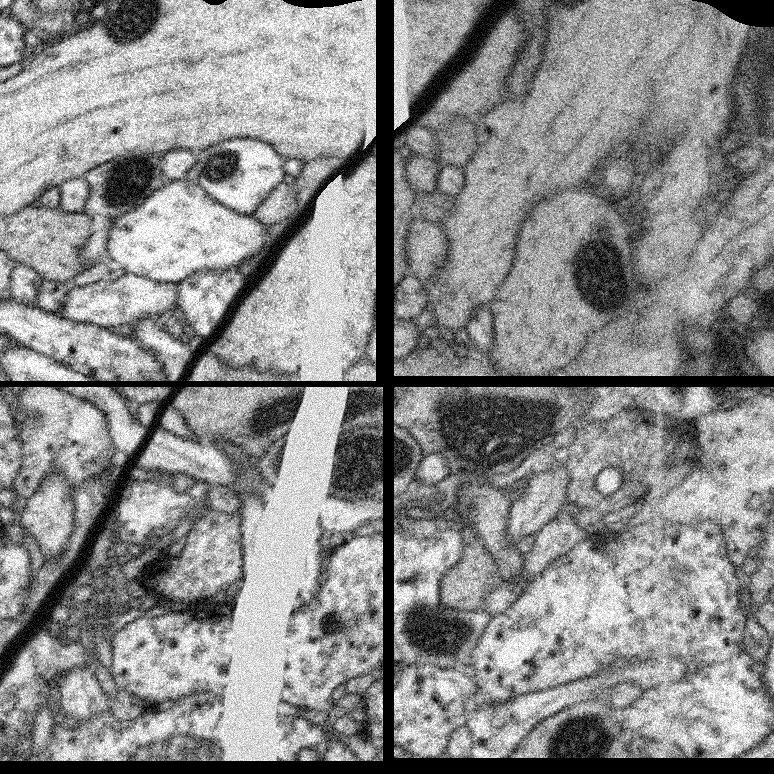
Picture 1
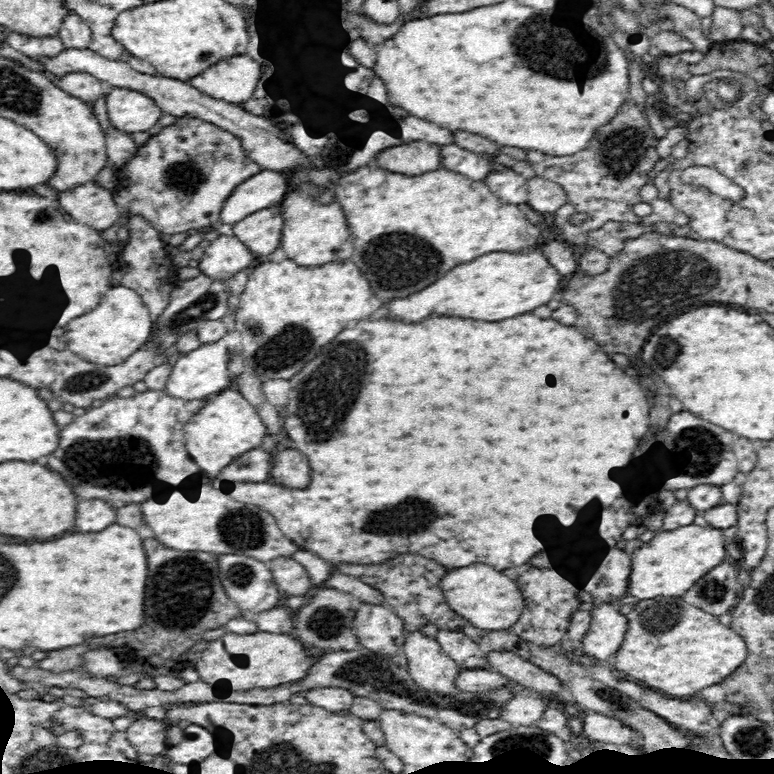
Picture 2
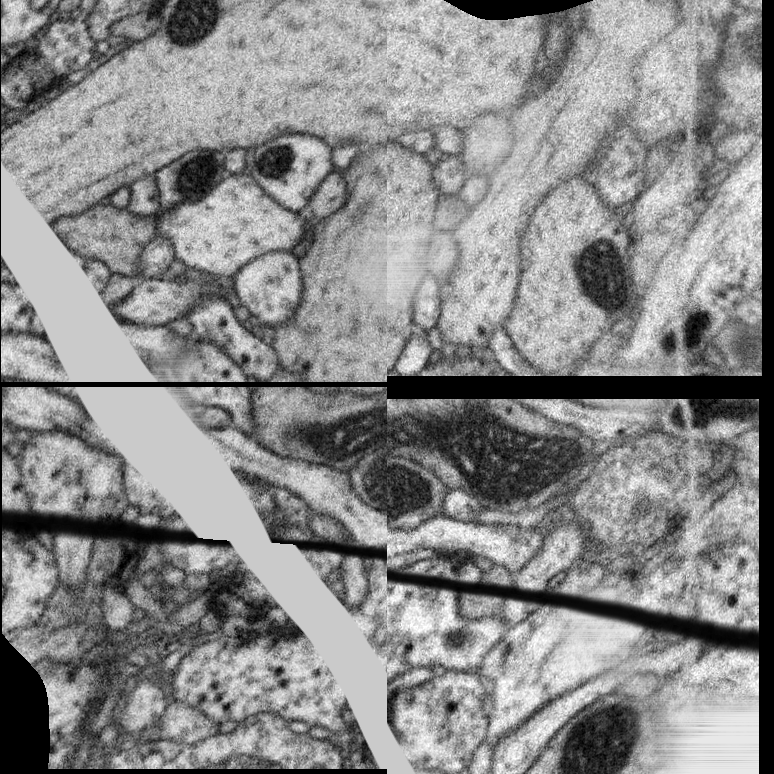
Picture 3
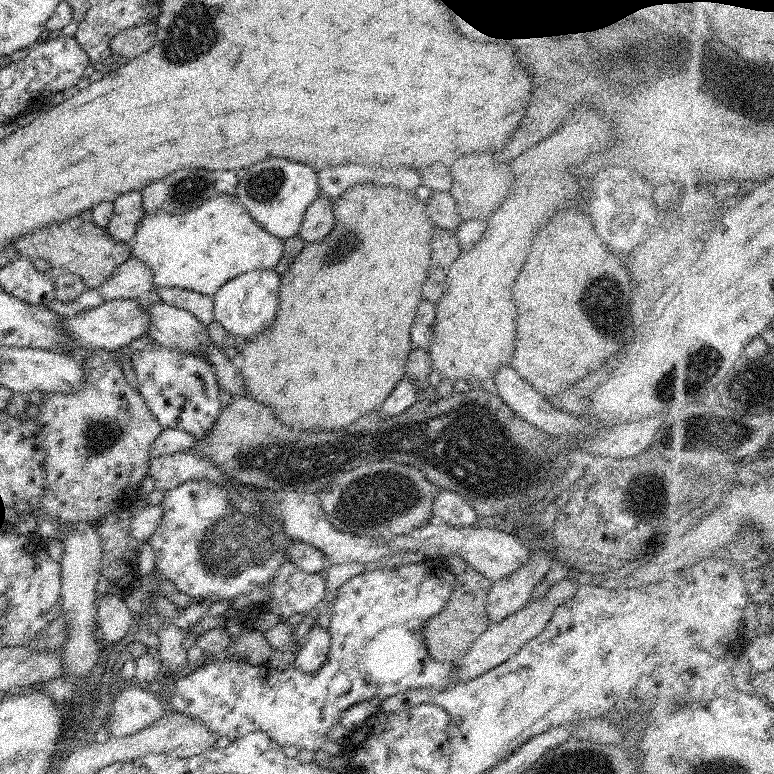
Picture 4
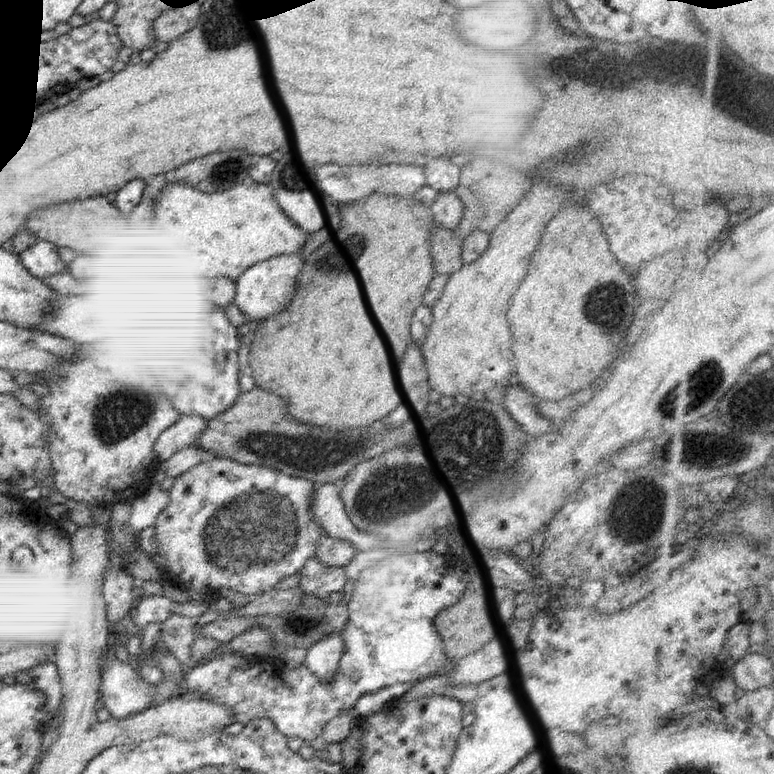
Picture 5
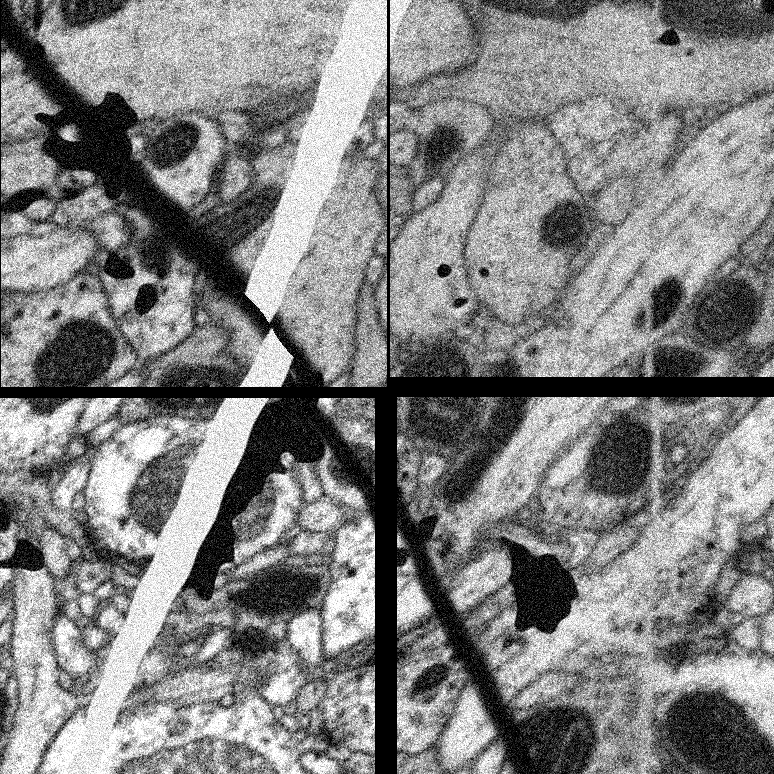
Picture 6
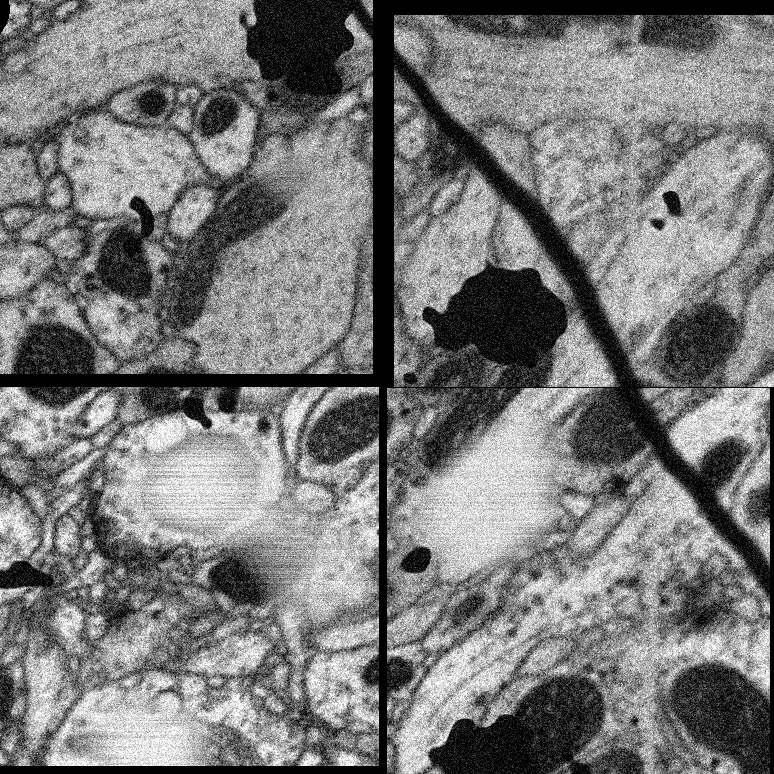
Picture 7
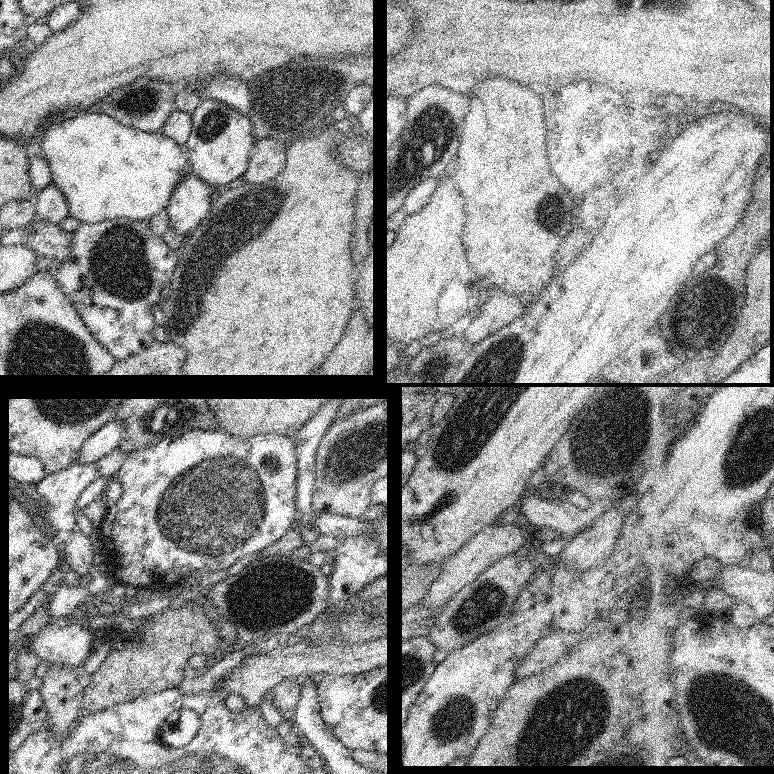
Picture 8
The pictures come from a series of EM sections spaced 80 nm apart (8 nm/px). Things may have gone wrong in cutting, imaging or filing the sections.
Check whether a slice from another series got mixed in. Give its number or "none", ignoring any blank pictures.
2

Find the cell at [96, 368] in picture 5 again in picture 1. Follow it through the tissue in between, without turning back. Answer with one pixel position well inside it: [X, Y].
[60, 434]

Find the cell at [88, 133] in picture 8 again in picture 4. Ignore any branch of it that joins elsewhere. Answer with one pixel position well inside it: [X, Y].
[200, 252]

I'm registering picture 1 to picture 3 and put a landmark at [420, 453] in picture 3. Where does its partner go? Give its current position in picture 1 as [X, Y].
[403, 416]

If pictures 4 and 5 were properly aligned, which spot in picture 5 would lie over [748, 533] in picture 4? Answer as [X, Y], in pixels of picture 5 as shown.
[742, 551]

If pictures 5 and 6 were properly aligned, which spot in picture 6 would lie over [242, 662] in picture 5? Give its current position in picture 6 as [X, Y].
[223, 634]

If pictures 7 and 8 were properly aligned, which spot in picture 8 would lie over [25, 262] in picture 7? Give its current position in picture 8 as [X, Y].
[22, 265]

